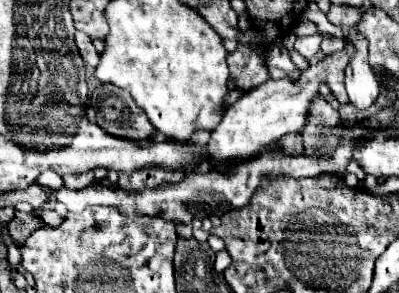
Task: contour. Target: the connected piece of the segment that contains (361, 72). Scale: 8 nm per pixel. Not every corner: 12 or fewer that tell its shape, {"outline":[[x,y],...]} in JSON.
{"outline":[[350,30],[356,56],[346,70],[350,104],[368,110],[380,86],[368,64],[368,42]]}

